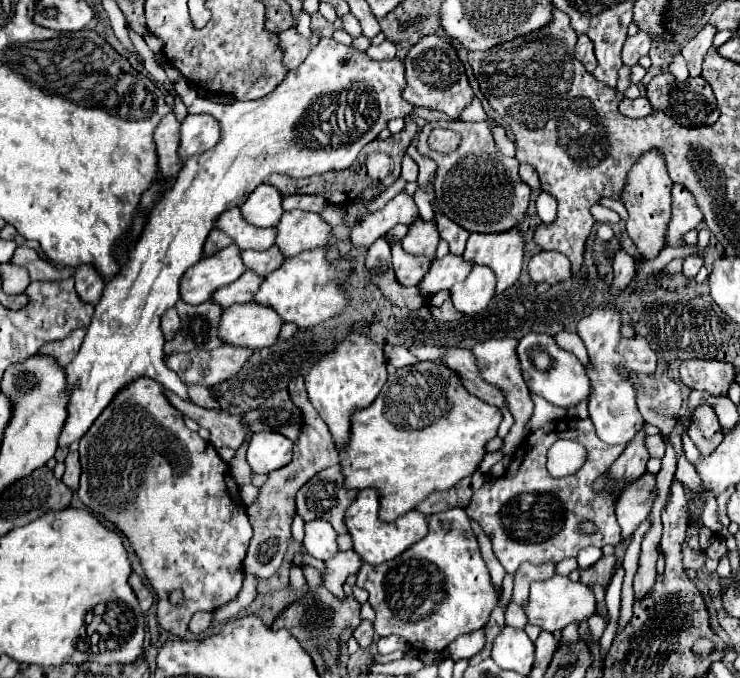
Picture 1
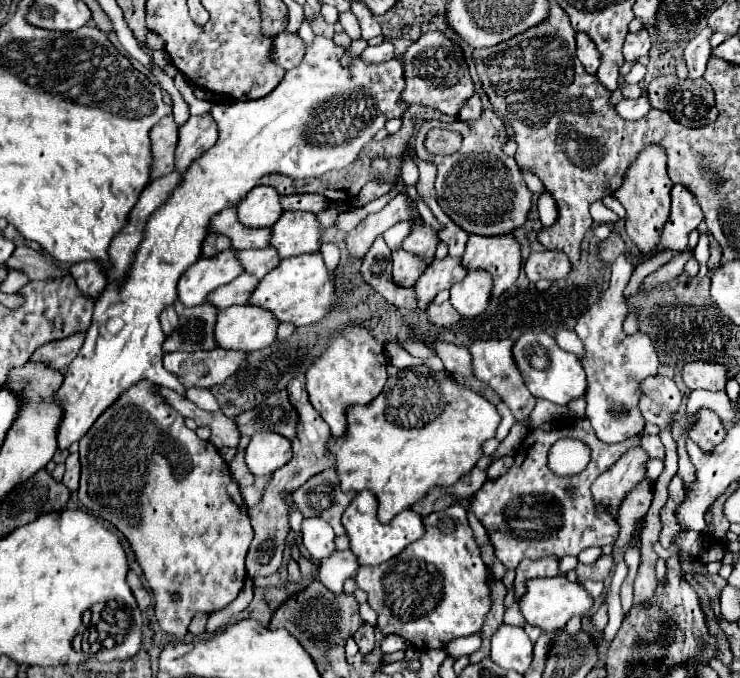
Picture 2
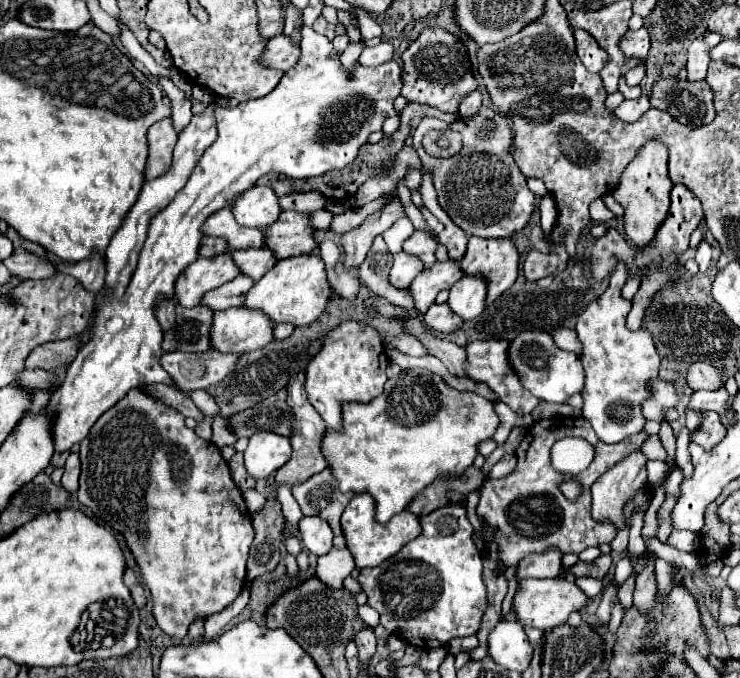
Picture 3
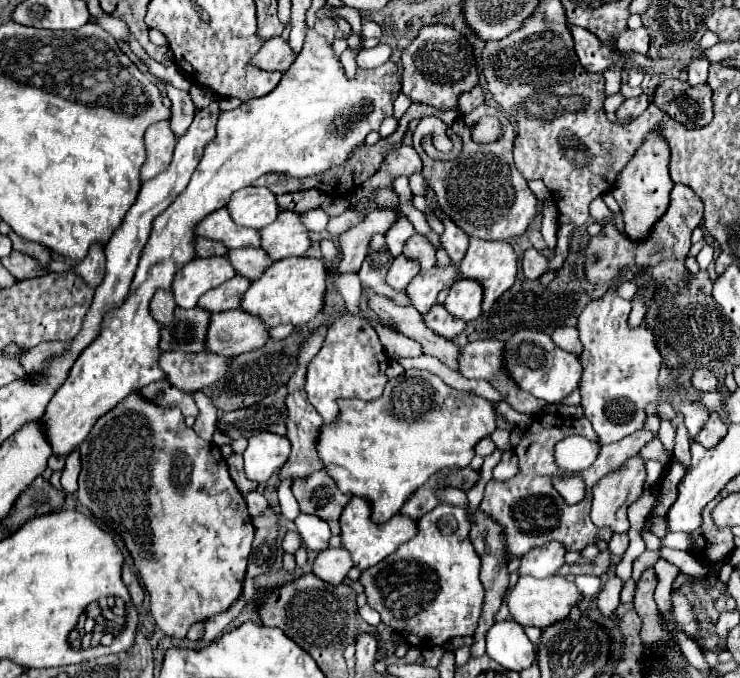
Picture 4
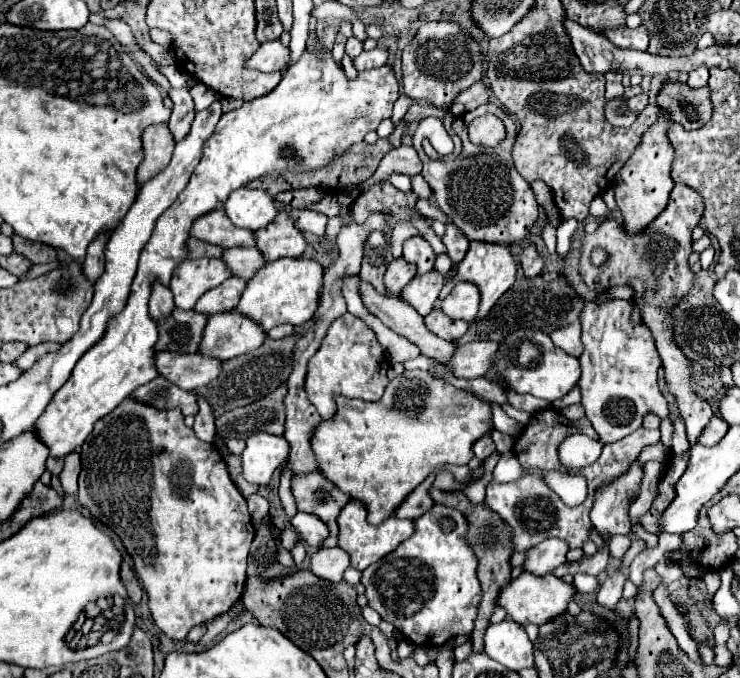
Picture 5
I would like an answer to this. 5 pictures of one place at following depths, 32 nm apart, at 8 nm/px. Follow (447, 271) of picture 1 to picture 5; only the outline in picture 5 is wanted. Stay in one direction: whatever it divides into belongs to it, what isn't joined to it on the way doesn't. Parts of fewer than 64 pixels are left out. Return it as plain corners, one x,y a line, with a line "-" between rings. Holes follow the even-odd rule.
434,270
422,276
414,276
414,280
402,288
402,300
408,302
420,316
428,316
436,306
442,286
450,278
450,274
438,274

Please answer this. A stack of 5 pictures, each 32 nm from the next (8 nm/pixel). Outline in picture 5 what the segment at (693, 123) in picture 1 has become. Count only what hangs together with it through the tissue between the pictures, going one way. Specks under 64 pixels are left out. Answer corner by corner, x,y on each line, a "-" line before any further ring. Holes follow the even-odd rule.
666,84
658,94
658,106
670,110
672,120
686,130
698,130
712,118
710,90
692,90
688,84

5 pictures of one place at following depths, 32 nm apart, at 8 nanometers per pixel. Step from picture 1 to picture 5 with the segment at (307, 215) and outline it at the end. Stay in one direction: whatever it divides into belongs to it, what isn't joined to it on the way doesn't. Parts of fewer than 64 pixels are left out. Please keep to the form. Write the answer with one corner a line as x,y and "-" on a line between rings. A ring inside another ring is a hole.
276,214
276,218
266,226
254,232
256,248
262,252
264,260
272,262
278,258
298,258
304,248
306,240
300,230
296,230
294,222
288,214

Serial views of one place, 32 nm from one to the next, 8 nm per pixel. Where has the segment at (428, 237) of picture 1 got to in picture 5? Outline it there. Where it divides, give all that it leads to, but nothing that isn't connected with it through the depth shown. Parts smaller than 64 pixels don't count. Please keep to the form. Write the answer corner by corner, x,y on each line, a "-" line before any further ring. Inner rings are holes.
414,236
404,242
404,260
416,264
418,274
426,274
432,270
436,254
422,236

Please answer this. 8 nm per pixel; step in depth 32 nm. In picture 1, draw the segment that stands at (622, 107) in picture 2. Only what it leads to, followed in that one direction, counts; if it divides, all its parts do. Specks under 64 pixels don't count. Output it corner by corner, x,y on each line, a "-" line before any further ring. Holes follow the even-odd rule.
640,96
636,100
628,100
624,98
620,104
618,104
618,110
622,116
626,118
644,118
648,116
648,112
652,112
652,106
648,104
648,98
646,96

